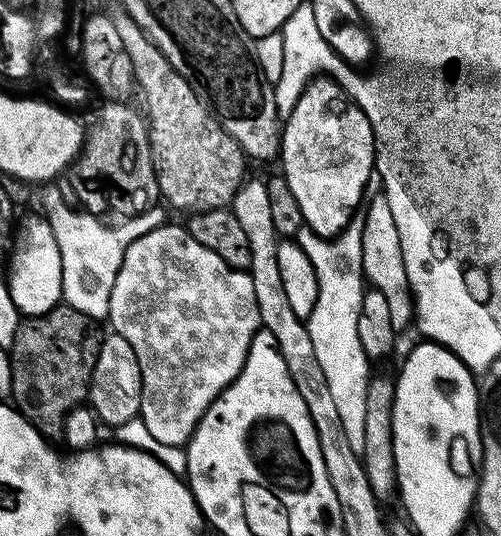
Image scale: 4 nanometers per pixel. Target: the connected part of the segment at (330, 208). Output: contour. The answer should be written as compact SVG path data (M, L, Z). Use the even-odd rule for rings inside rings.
M318 75L306 84L301 96L292 106L281 128L278 159L282 161L281 176L294 195L303 215L305 226L323 238L341 233L353 217L368 179L373 176L376 157L376 140L370 121L339 84L327 75Z

